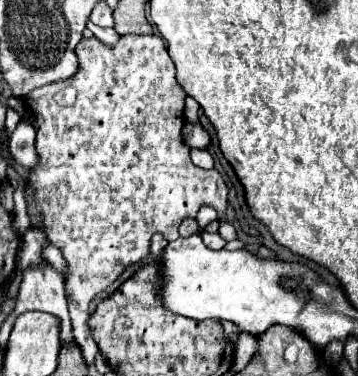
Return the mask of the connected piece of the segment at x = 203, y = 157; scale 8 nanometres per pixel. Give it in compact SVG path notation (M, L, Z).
M192 150L192 162L198 166L198 168L206 168L206 170L210 170L212 166L214 166L214 160L212 160L212 156L206 152L206 150Z

